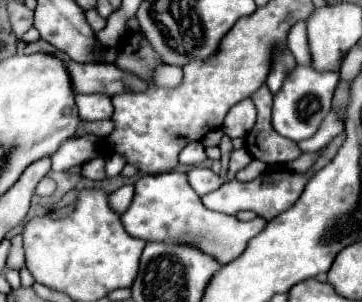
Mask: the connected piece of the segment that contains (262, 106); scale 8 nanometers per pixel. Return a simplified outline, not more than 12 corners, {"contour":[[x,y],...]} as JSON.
{"contour":[[264,84],[250,100],[258,112],[246,150],[266,164],[302,154],[272,126],[273,95]]}

